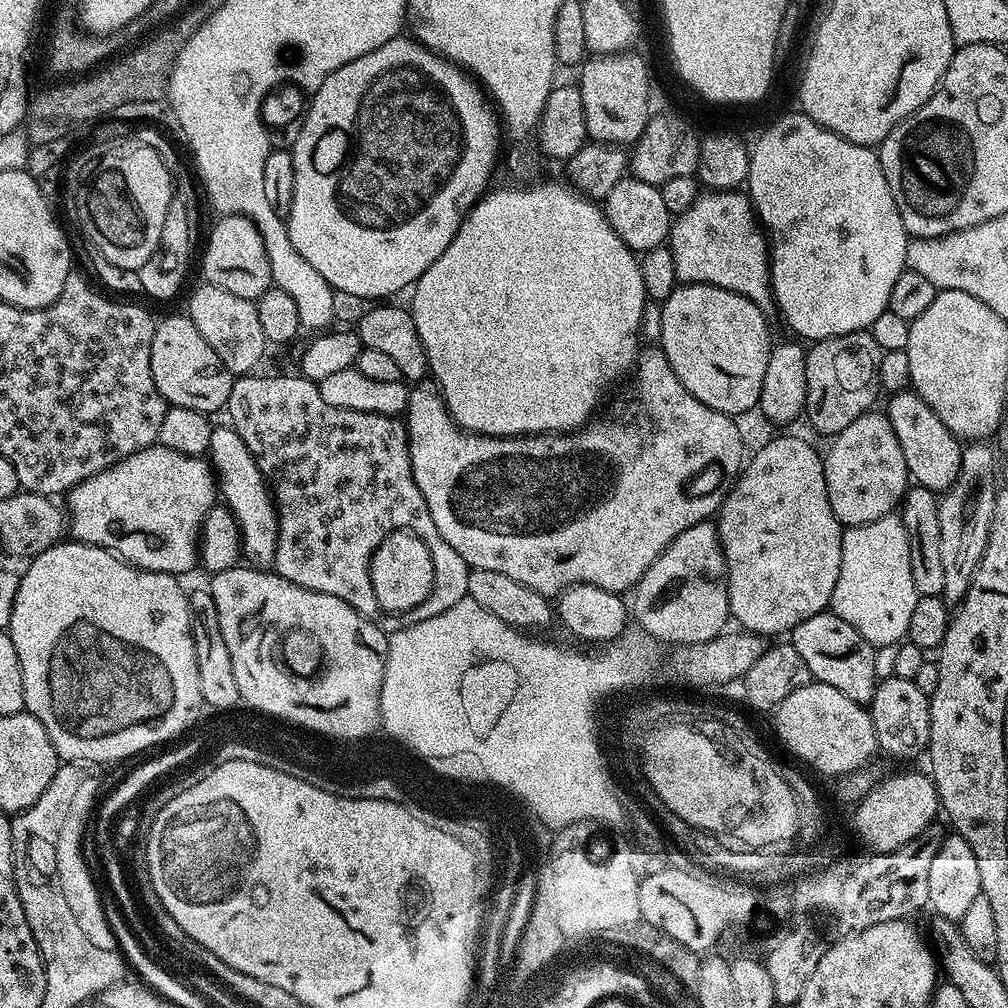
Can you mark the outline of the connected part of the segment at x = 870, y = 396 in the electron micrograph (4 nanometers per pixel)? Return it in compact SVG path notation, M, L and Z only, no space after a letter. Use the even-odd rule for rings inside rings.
M871 331L851 332L834 338L817 340L807 349L806 358L806 420L816 432L833 438L873 407L876 395L881 395L880 357L878 342Z

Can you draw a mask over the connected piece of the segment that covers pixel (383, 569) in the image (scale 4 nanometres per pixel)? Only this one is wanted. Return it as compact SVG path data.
M407 529L387 535L371 558L371 585L377 607L385 613L405 612L420 605L433 588L433 558L429 548Z

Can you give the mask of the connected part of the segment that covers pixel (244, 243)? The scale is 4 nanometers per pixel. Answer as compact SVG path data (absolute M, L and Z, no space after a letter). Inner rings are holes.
M221 215L219 219L204 248L203 279L222 290L230 290L230 294L238 294L238 298L257 301L272 284L270 262L266 258L266 246L260 231L245 216Z

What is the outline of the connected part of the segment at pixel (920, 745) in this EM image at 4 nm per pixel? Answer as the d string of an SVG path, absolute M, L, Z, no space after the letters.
M887 676L877 683L872 703L867 705L870 718L874 722L876 743L881 753L908 760L925 751L930 738L930 697L918 690L915 680Z

